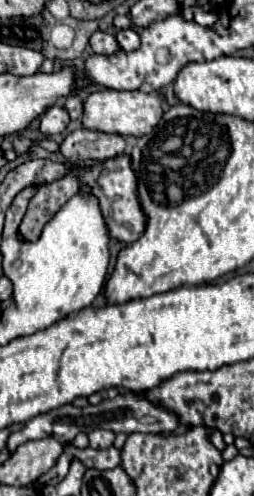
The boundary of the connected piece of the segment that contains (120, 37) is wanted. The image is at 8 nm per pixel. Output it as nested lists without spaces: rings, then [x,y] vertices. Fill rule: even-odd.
[[[128,28],[128,30],[118,30],[116,40],[118,40],[120,48],[126,50],[126,52],[132,52],[132,50],[138,50],[138,48],[140,48],[140,36],[138,36],[138,32],[132,30],[132,28]]]

